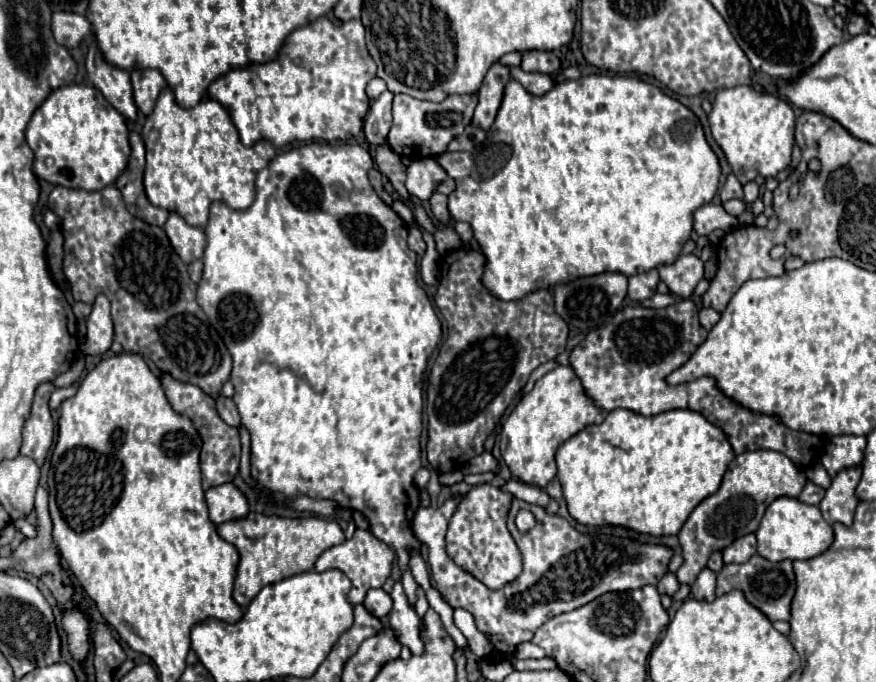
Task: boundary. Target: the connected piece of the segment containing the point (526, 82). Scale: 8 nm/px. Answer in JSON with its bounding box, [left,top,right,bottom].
[518,69,554,93]

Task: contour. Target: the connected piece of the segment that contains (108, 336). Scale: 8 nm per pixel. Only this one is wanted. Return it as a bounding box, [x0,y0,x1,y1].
[80,295,114,355]

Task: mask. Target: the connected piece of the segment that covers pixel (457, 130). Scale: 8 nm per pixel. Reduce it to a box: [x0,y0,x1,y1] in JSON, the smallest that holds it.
[386,93,478,161]

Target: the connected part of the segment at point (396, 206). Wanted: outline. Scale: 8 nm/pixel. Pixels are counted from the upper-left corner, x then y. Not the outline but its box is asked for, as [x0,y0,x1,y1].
[392,199,415,225]

